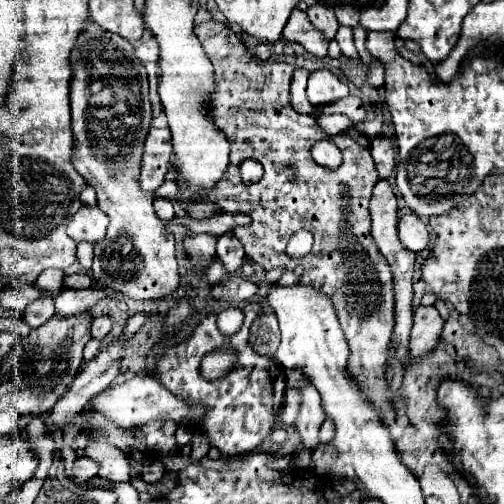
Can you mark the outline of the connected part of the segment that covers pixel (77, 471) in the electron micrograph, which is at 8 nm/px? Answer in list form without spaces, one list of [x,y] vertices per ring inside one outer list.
[[[80,457],[80,459],[76,459],[74,461],[74,479],[78,481],[78,483],[82,483],[82,481],[88,481],[90,477],[94,477],[96,473],[98,473],[98,469],[96,469],[96,465],[88,459],[88,457]]]

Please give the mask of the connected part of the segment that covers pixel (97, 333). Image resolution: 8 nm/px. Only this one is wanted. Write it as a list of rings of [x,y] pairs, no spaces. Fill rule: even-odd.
[[[106,315],[96,317],[96,319],[92,321],[92,337],[94,337],[94,339],[104,339],[110,329],[112,329],[112,321],[110,321],[110,317],[106,317]]]

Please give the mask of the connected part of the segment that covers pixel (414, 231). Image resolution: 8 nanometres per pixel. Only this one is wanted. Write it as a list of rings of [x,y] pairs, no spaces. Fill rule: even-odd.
[[[404,213],[398,219],[398,237],[400,237],[400,241],[406,249],[410,249],[414,253],[420,253],[420,251],[428,249],[430,231],[418,215]]]

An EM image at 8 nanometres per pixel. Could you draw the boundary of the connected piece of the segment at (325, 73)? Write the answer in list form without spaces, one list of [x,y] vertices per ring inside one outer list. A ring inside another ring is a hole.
[[[318,69],[318,71],[310,73],[306,93],[308,93],[308,101],[314,107],[318,107],[318,105],[326,105],[326,103],[332,103],[332,101],[346,97],[348,85],[346,85],[346,81],[336,77],[332,71]]]

